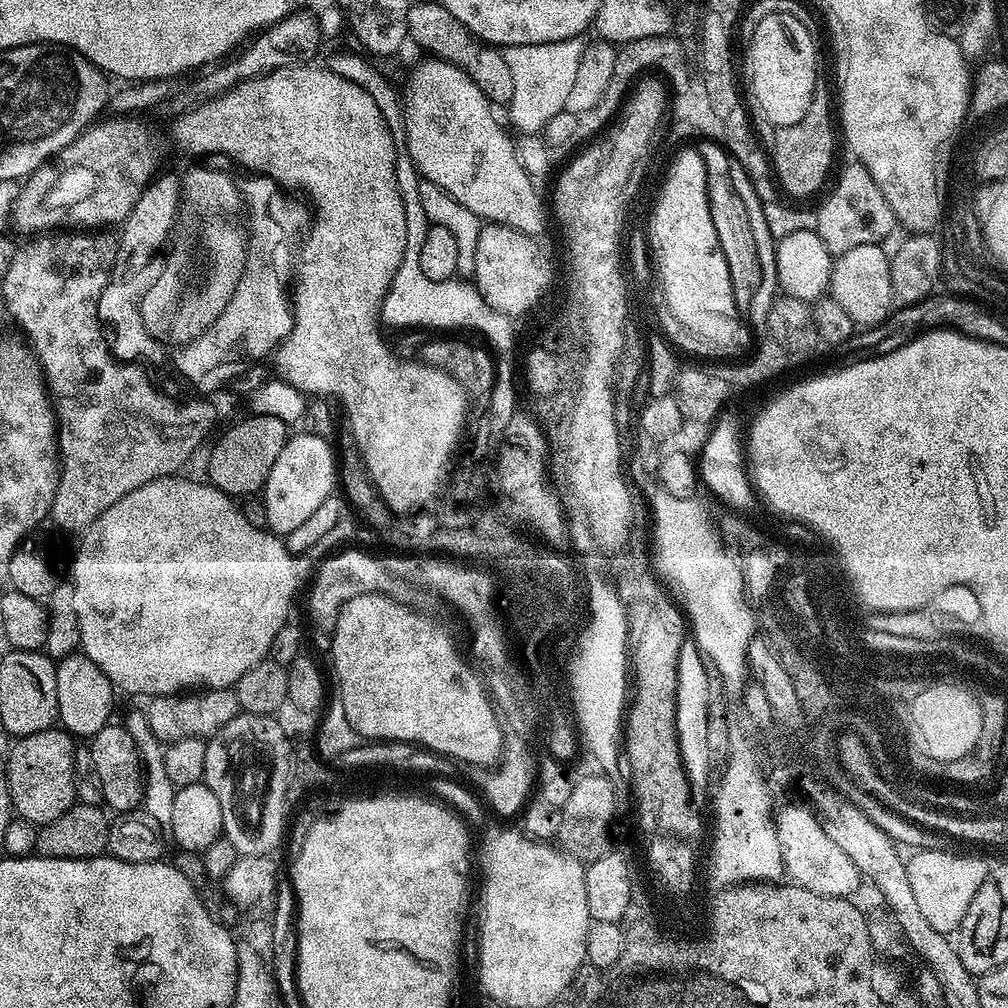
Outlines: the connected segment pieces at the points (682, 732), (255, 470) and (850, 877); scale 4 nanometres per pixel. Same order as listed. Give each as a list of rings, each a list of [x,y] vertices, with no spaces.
[[[687,638],[678,658],[678,686],[675,696],[675,728],[678,730],[679,753],[682,754],[683,769],[693,795],[700,796],[710,784],[710,774],[714,768],[707,743],[709,680],[711,678],[703,653],[696,645],[695,639]]]
[[[248,414],[245,420],[240,420],[233,428],[226,429],[216,445],[211,445],[208,453],[207,483],[233,498],[255,497],[263,489],[266,478],[270,478],[270,469],[274,467],[274,461],[289,435],[289,425],[278,418]]]
[[[788,806],[776,816],[780,853],[787,877],[812,893],[844,899],[853,897],[862,885],[860,872],[854,862],[827,837],[821,819],[809,807],[806,808]]]

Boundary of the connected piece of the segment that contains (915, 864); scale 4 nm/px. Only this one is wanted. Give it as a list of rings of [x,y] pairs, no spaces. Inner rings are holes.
[[[920,850],[913,855],[916,856],[913,860],[907,861],[910,886],[914,889],[918,907],[930,921],[930,926],[945,934],[955,933],[959,929],[962,918],[966,918],[966,910],[970,910],[970,902],[978,886],[982,886],[982,882],[988,877],[984,873],[983,864],[975,863],[969,854],[959,856],[958,852]]]

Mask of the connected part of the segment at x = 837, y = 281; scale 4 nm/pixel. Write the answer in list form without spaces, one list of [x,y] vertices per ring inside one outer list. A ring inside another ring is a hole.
[[[878,244],[854,246],[846,254],[835,257],[832,265],[830,295],[842,302],[846,312],[857,326],[880,324],[894,311],[891,286],[891,262],[889,253]]]

